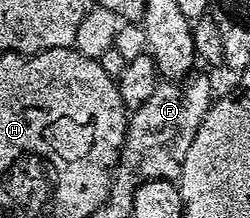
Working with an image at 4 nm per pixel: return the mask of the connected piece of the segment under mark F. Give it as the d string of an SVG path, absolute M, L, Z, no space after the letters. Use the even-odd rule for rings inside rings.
M193 77L189 78L191 81L187 89L174 79L159 80L149 95L142 100L140 107L129 114L126 122L126 138L118 151L118 164L114 166L118 170L118 177L122 177L126 169L134 169L134 177L130 177L130 181L134 181L135 187L140 187L140 183L146 181L142 173L138 173L138 169L142 169L142 157L146 157L142 149L146 149L146 141L150 141L150 137L158 141L158 145L150 145L150 149L162 149L162 153L150 153L150 161L154 161L154 165L166 165L166 161L174 161L174 153L181 153L183 156L186 154L184 139L191 136L202 114L212 104L209 79ZM166 153L170 153L170 157L166 157Z

